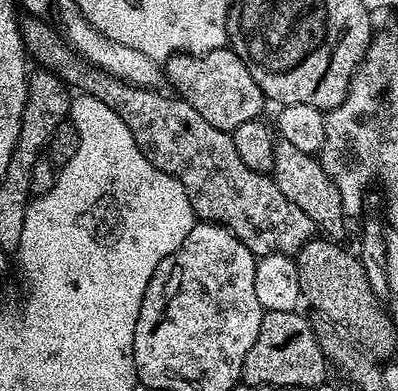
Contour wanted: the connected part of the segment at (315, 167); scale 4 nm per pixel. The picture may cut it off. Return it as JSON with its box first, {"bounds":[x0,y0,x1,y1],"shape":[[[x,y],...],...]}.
{"bounds":[269,138,345,241],"shape":[[[276,138],[273,169],[269,174],[274,179],[277,189],[281,189],[281,193],[285,193],[285,197],[289,197],[289,201],[293,201],[293,205],[297,205],[301,213],[305,213],[305,217],[312,219],[324,236],[335,241],[342,240],[345,216],[341,205],[341,193],[329,177],[329,173],[325,173],[322,162],[316,156],[301,153],[301,149],[289,145],[289,141]]]}

